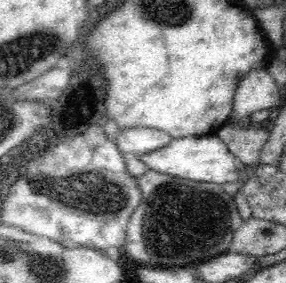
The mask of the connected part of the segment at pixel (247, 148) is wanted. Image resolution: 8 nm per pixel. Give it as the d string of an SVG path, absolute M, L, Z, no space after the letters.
M246 121L225 124L215 134L227 145L229 152L244 166L258 164L258 160L267 142L269 131L265 128L251 127Z

